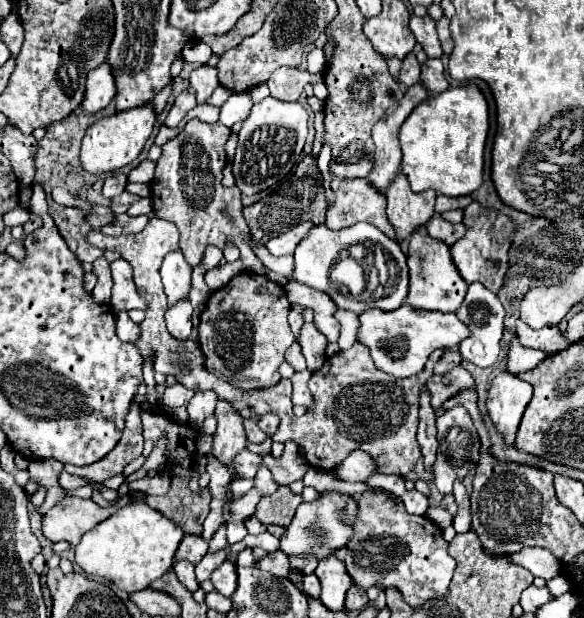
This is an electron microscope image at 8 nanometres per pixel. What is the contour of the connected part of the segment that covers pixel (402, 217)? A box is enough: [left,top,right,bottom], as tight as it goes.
[386,173,436,241]

